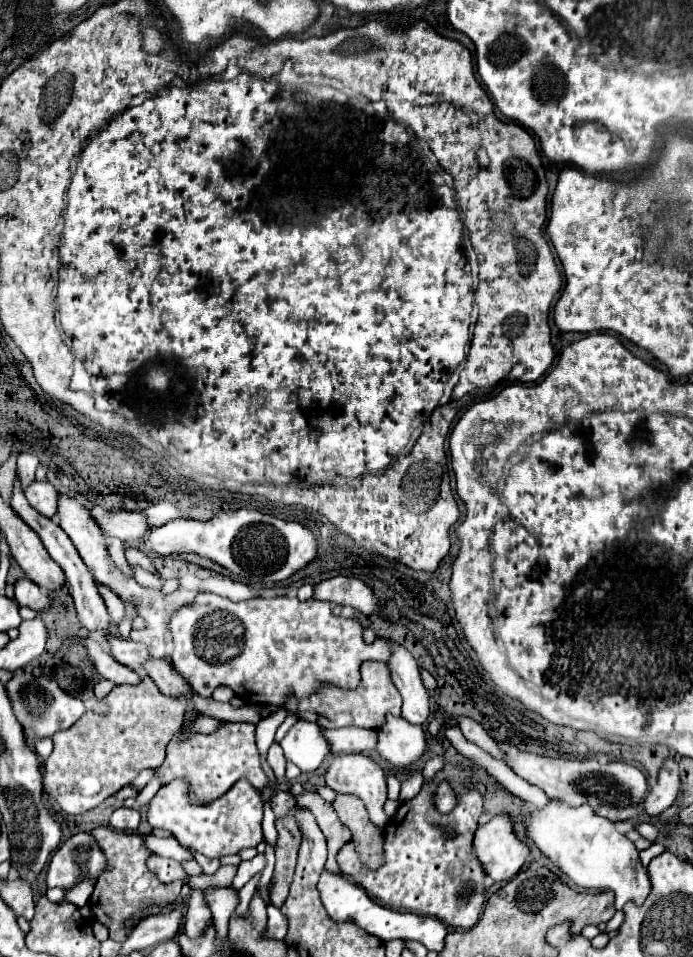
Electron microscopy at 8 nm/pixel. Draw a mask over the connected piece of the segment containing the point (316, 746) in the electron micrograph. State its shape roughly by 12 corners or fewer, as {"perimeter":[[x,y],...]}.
{"perimeter":[[298,720],[280,742],[302,772],[328,754],[320,726]]}

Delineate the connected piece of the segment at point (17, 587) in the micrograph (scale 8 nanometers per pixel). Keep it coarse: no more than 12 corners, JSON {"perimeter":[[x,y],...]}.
{"perimeter":[[28,578],[14,582],[20,606],[38,610],[50,604],[48,592]]}

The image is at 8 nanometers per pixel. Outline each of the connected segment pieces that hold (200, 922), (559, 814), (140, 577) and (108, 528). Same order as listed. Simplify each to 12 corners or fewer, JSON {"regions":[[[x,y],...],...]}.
{"regions":[[[192,888],[184,932],[196,940],[212,924],[204,890]],[[550,800],[526,836],[576,882],[648,898],[636,846],[588,804]],[[131,565],[136,581],[143,587],[160,590],[163,582],[138,566]],[[112,512],[100,530],[122,542],[140,540],[152,526],[142,512]]]}

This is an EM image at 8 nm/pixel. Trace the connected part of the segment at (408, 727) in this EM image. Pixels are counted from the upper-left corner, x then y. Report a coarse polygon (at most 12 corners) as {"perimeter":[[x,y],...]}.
{"perimeter":[[386,716],[382,758],[408,768],[426,748],[422,726]]}

